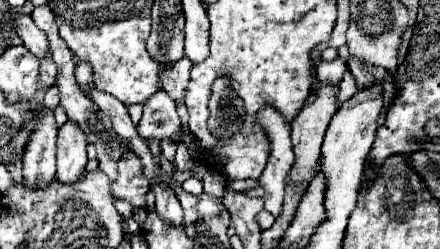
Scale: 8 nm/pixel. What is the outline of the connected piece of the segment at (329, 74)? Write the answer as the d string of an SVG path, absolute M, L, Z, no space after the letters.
M335 58L335 60L323 60L319 66L317 66L317 78L319 82L325 82L325 80L331 80L335 84L339 84L341 80L341 74L347 70L345 66L345 60L343 58Z

